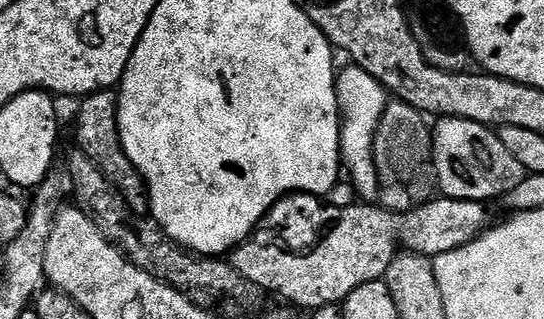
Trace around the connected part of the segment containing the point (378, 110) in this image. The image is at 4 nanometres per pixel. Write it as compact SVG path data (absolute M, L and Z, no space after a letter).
M354 63L348 66L348 69L340 68L335 79L335 94L339 100L341 118L339 131L341 165L358 196L364 202L375 203L379 201L379 176L375 166L373 143L389 94L380 81L373 79L373 75L369 75Z

